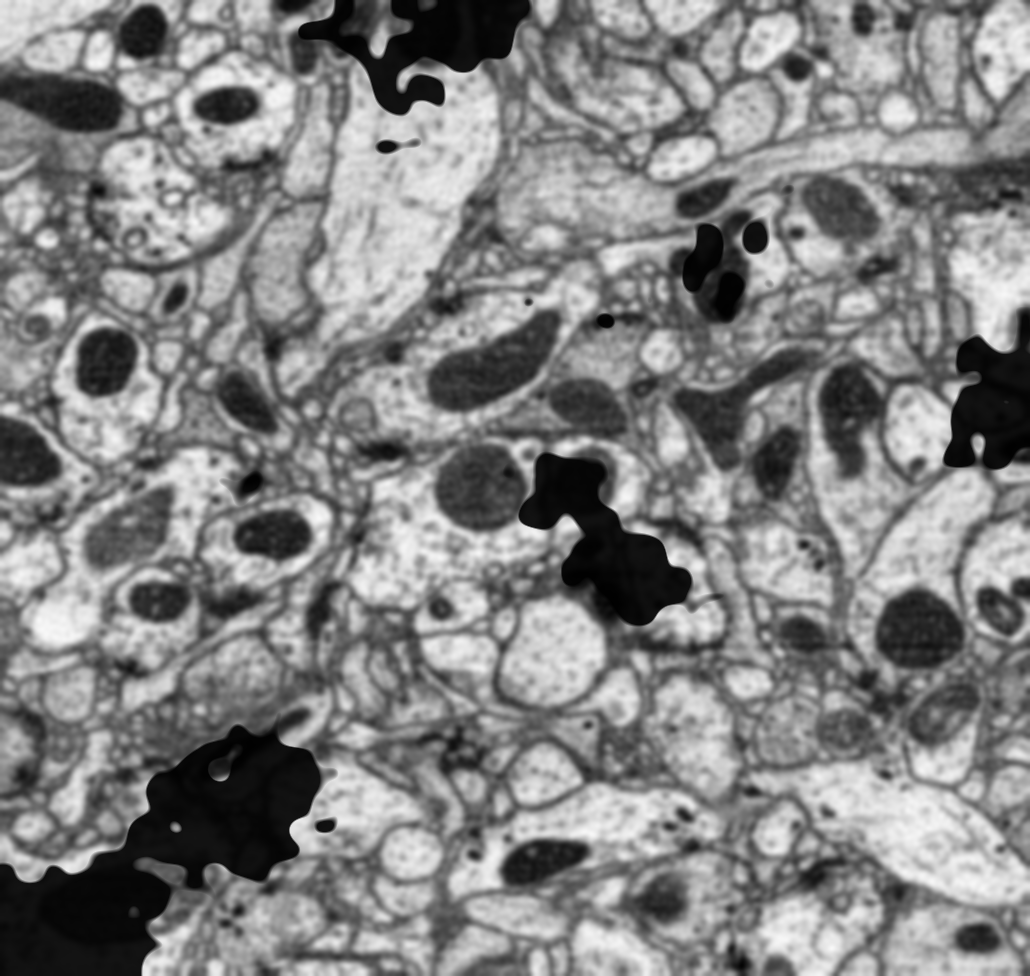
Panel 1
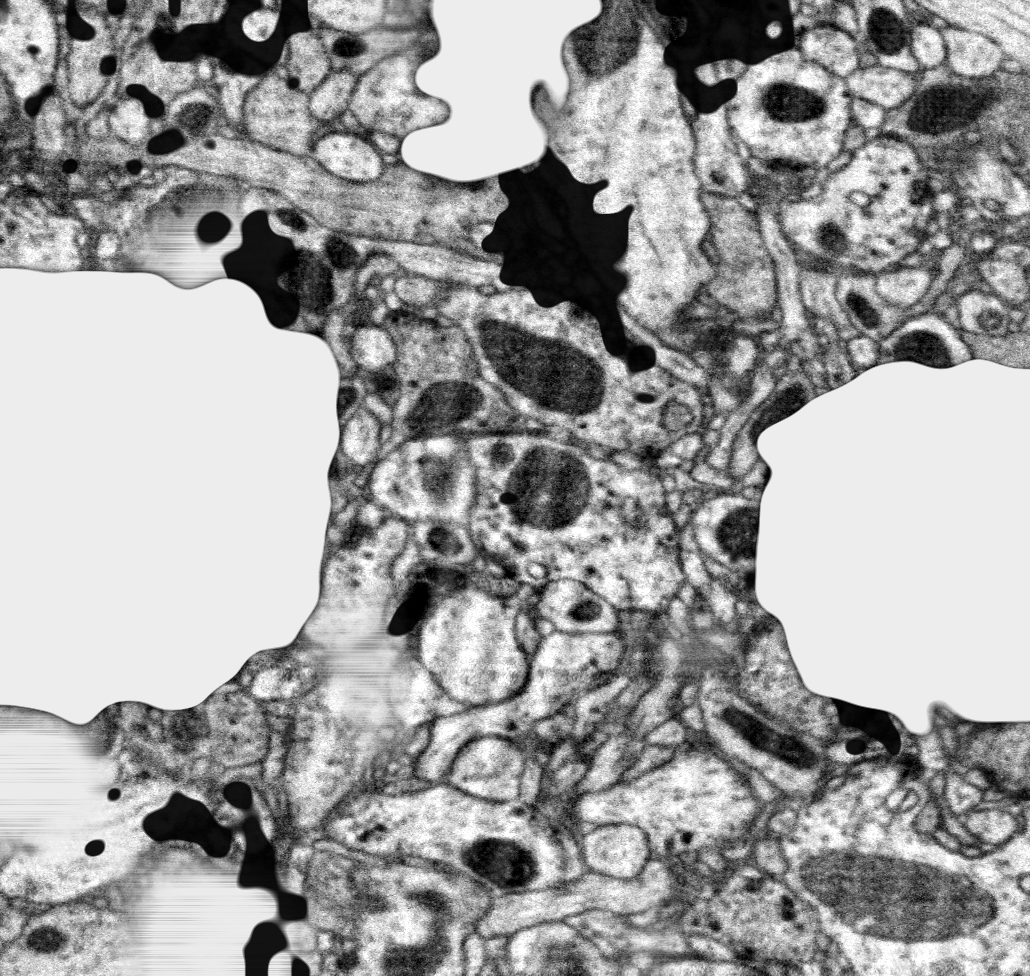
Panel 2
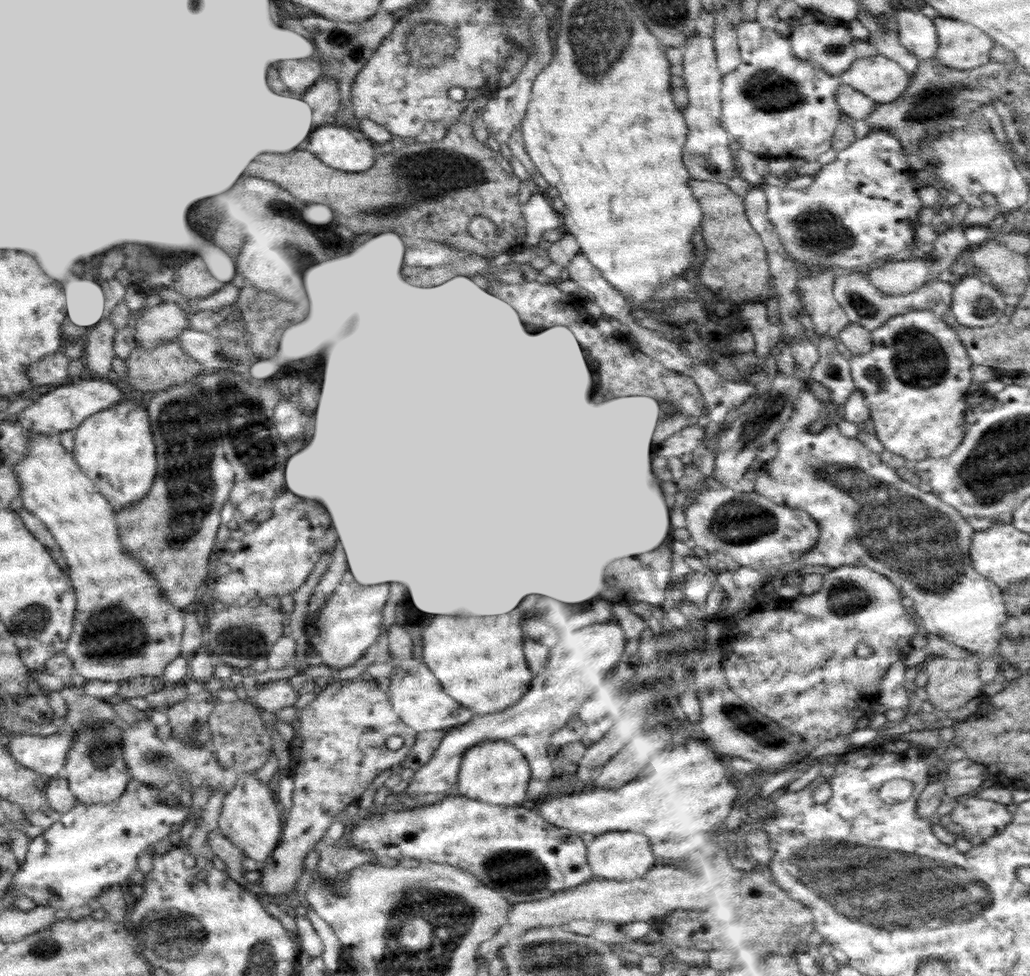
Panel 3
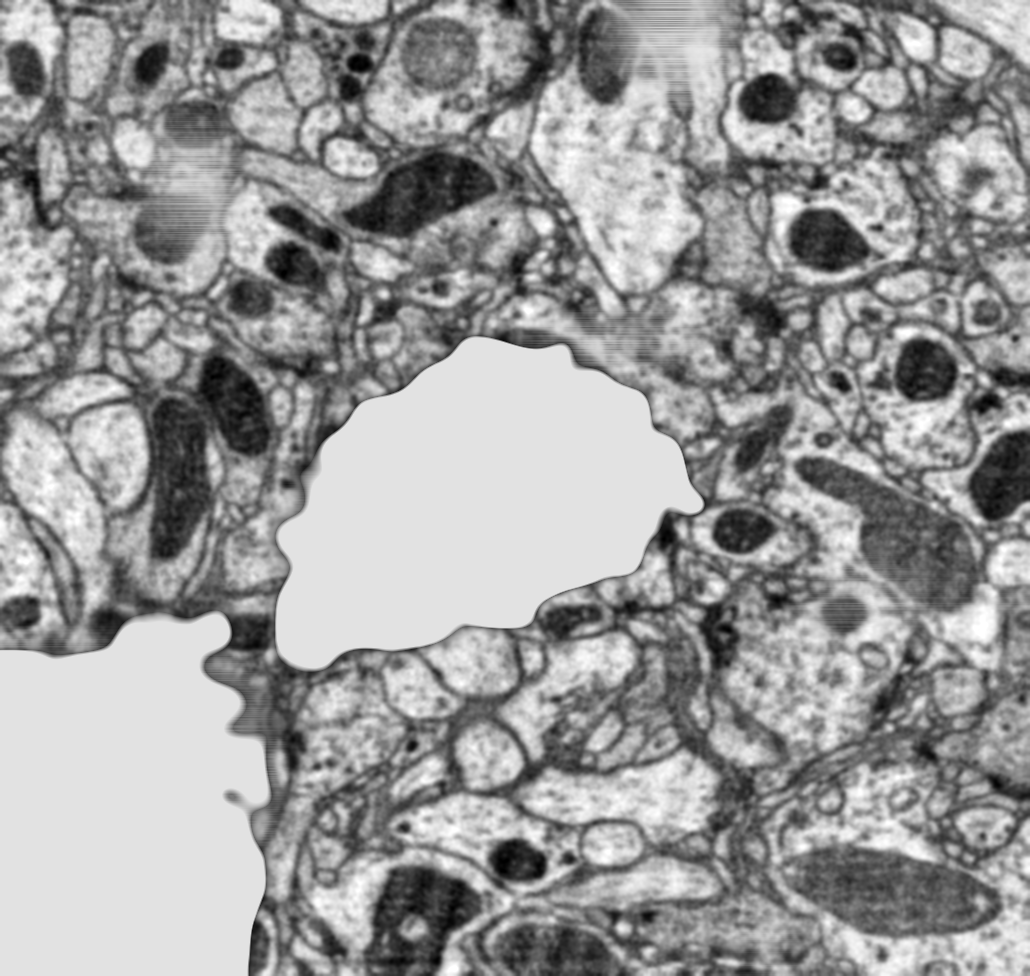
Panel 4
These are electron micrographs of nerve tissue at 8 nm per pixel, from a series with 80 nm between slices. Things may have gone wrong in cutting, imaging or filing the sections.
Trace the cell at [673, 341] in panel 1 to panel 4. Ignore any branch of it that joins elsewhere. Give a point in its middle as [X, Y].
[386, 335]

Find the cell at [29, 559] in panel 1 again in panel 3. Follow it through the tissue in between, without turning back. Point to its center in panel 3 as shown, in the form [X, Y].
[1004, 555]

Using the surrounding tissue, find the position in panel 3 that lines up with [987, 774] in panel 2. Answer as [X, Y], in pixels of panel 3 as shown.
[981, 765]

